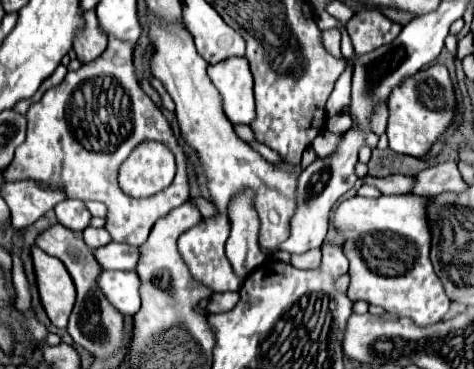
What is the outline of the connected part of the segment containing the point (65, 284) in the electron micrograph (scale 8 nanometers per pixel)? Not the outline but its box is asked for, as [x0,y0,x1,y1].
[31,245,75,327]

